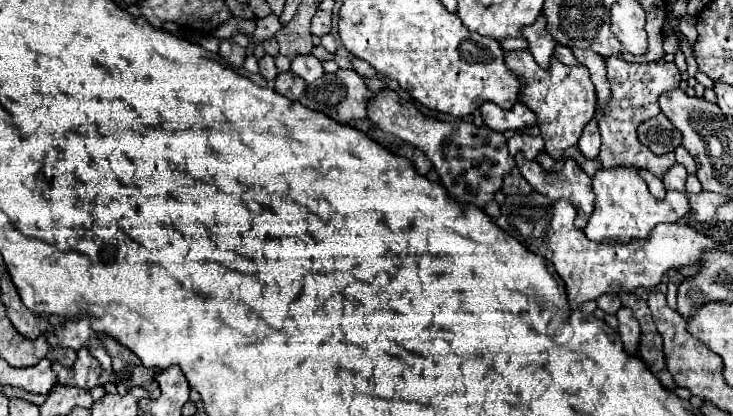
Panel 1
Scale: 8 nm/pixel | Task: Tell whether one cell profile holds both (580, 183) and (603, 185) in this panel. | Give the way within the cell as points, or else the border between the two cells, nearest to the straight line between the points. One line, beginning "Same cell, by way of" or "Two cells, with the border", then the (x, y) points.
Two cells, with the border (584, 230), (586, 228), (588, 219), (592, 214), (592, 211), (594, 211), (595, 205), (596, 194), (593, 190), (592, 178)

